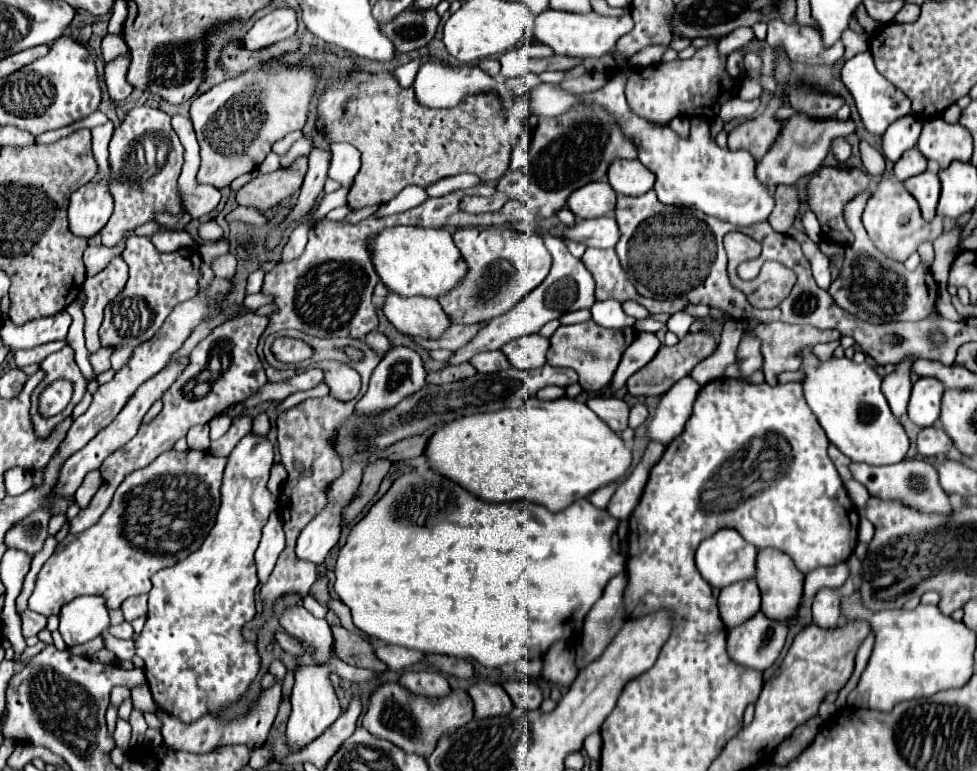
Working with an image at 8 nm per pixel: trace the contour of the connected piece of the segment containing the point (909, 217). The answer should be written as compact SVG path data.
M880 179L876 185L876 191L872 193L862 223L872 239L872 243L890 259L894 261L906 261L922 241L934 241L942 233L942 217L936 217L932 223L926 223L920 215L920 207L916 199L906 191L906 187L896 179Z

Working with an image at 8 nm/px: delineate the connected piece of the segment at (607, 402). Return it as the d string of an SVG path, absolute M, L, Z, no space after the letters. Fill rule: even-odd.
M590 397L588 407L602 419L608 423L608 427L616 433L622 433L628 427L628 413L630 407L624 399L618 397Z

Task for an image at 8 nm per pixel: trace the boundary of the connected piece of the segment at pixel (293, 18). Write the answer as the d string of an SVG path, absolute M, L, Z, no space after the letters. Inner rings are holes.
M274 9L254 23L254 27L244 37L244 47L250 51L260 51L296 33L298 15L292 9Z

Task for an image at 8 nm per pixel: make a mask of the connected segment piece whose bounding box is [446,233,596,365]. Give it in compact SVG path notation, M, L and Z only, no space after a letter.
M542 233L540 237L544 239L544 245L554 259L550 275L534 291L530 291L530 295L526 295L526 299L522 299L522 303L518 303L518 307L514 307L514 311L508 311L506 315L500 315L498 319L492 319L490 323L486 323L464 347L454 351L446 359L446 365L460 365L476 353L500 349L502 345L506 345L512 339L538 333L540 327L544 327L552 319L560 319L564 313L578 311L578 309L590 309L594 305L594 301L596 301L594 299L594 279L592 279L590 271L584 267L584 263L570 255L570 251L566 249L566 243L560 237L554 237L550 233Z

